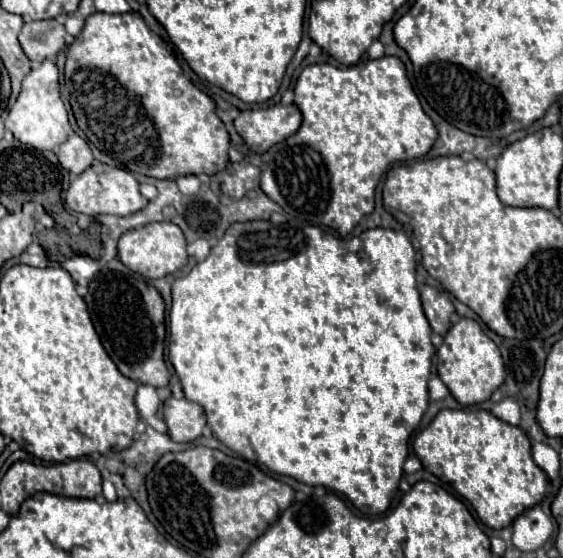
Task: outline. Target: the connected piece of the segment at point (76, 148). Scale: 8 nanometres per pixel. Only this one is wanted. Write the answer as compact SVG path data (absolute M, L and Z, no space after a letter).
M72 135L68 137L62 145L58 145L56 149L56 157L60 161L60 165L70 173L70 175L80 175L82 171L86 171L94 157L92 157L92 151L88 147L88 143L78 137L78 135Z

